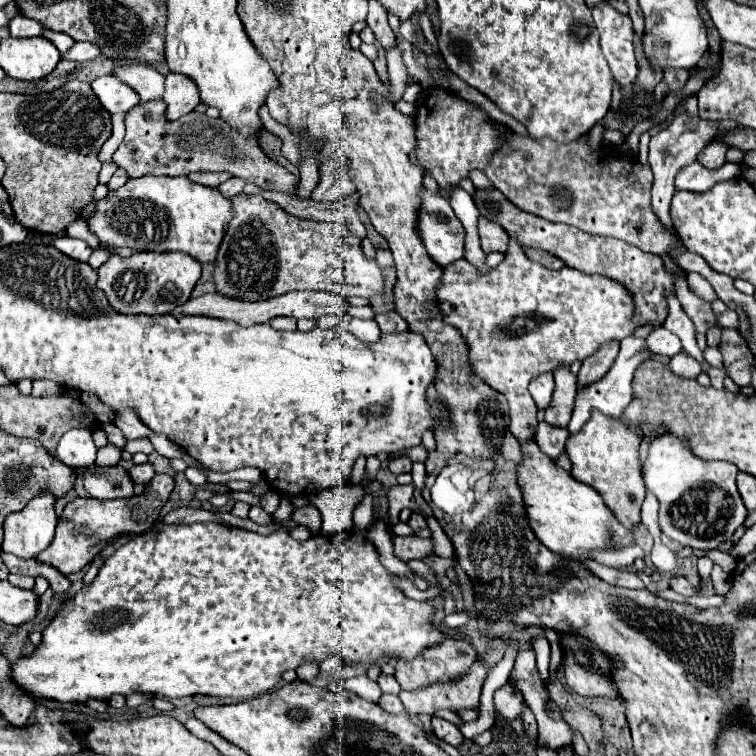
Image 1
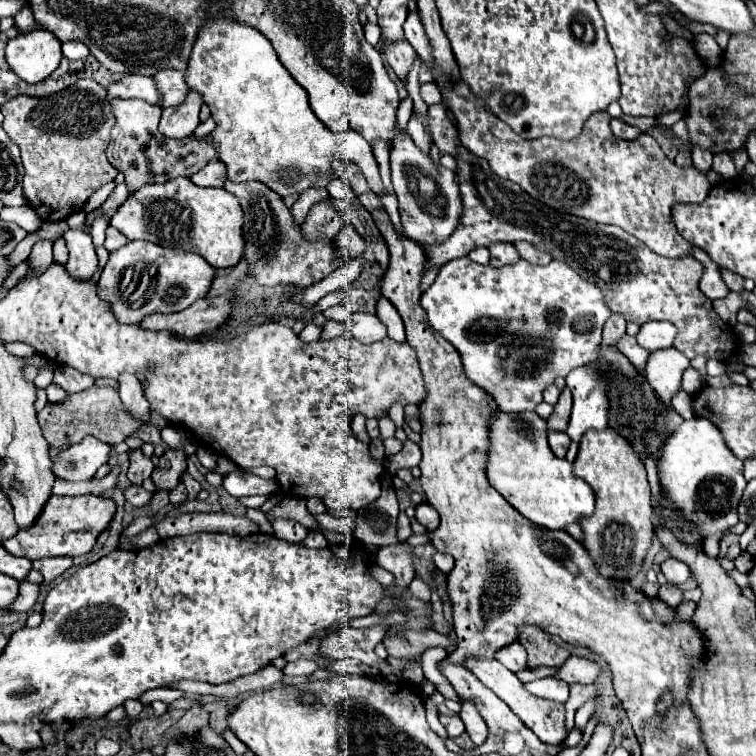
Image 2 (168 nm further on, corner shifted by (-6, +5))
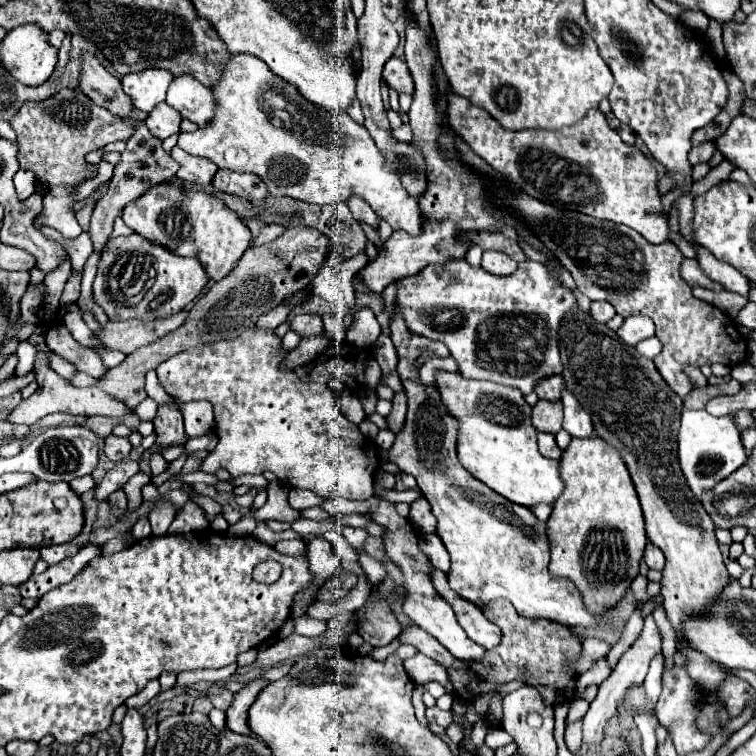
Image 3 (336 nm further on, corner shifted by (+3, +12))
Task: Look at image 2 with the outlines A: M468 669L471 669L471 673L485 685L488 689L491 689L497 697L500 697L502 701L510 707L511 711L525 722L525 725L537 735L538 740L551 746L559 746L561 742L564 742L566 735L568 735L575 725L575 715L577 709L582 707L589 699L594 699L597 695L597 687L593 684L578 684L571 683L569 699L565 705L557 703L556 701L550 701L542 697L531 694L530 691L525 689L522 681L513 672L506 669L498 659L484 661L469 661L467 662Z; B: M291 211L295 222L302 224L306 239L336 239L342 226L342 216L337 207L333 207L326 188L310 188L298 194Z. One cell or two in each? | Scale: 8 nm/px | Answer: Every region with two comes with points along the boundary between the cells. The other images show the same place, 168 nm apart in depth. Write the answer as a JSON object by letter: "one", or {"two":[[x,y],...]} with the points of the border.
{"A":{"two":[[564,705],[564,727],[566,734]]},"B":{"two":[[328,196],[317,201],[308,210],[302,224]]}}

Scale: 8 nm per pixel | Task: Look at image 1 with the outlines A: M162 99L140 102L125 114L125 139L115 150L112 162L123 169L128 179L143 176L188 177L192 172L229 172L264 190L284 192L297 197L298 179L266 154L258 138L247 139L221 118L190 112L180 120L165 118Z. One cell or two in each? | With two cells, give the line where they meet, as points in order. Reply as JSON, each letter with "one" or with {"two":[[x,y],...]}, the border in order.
{"A":"one"}

